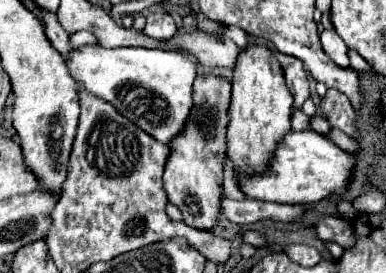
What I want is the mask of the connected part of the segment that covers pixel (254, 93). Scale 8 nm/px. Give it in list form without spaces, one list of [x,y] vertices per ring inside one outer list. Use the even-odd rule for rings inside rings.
[[[251,43],[249,47],[241,49],[239,61],[233,69],[233,91],[231,91],[231,107],[229,107],[229,125],[227,125],[227,157],[233,161],[235,171],[255,173],[263,171],[273,157],[275,145],[291,131],[291,93],[285,85],[283,67],[273,55],[273,49],[265,43]]]

